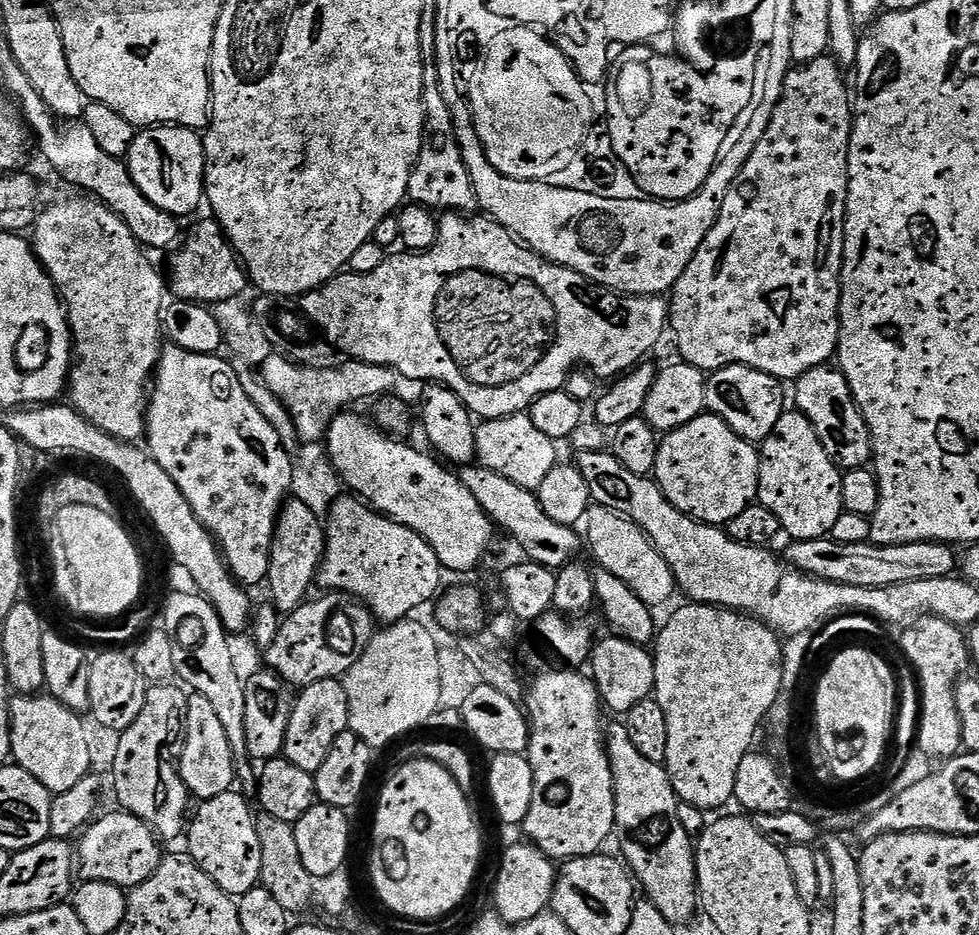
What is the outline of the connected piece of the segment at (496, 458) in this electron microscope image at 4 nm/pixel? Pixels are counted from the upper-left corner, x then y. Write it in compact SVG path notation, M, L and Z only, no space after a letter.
M528 414L484 420L476 430L476 457L479 463L523 488L535 490L542 486L546 474L550 474L558 463L556 448L557 441L547 436Z

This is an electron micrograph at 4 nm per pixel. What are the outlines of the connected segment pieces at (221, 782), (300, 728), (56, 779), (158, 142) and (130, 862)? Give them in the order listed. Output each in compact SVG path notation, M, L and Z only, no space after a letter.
M195 694L189 695L186 722L186 742L182 746L179 766L180 777L188 787L189 797L196 799L197 796L197 801L203 802L210 798L218 798L218 794L233 791L236 784L234 758L230 750L230 741L226 738L226 729L218 719L213 703Z
M333 678L314 682L303 689L304 692L295 697L290 714L290 726L286 730L286 742L282 753L283 759L294 766L315 774L326 762L326 754L330 754L330 746L348 727L348 699L343 683Z
M37 694L34 696L17 695L10 704L12 722L12 755L11 759L24 768L46 790L59 794L74 790L82 778L90 774L92 748L88 745L88 732L79 715L71 712L62 702L53 696Z
M153 126L137 131L126 163L138 190L166 214L185 218L205 199L204 142L199 131L179 126Z
M115 811L93 819L83 829L80 844L78 840L78 872L85 881L101 880L131 890L158 870L162 859L161 841L145 820L139 820L132 812Z

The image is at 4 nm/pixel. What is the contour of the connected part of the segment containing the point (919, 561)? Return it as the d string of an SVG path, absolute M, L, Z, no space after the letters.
M831 538L818 540L792 540L789 543L786 559L793 568L806 573L819 580L829 580L848 586L862 586L863 588L885 588L895 584L906 582L918 582L926 578L942 578L953 575L958 568L958 556L955 556L953 549L947 544L941 544L935 540L919 540L913 544L847 544L846 542L834 542Z

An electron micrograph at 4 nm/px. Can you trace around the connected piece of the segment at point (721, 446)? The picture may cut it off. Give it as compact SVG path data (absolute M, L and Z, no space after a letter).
M705 414L663 437L654 479L664 491L666 499L679 512L686 513L702 524L726 526L751 504L757 503L760 495L760 454L753 441L744 440L720 416Z

